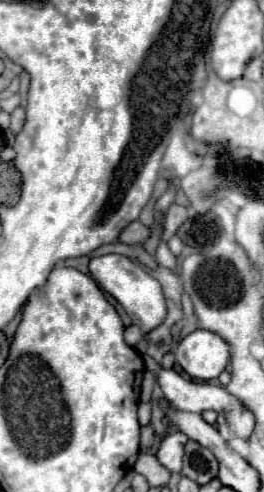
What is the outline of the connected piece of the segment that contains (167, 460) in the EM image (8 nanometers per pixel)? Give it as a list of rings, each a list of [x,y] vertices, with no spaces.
[[[171,433],[171,435],[167,435],[163,441],[161,441],[161,445],[159,445],[159,449],[157,449],[157,453],[155,453],[155,457],[159,459],[159,463],[163,465],[163,467],[167,467],[171,473],[177,473],[177,471],[181,471],[181,459],[183,459],[183,445],[187,443],[187,435],[185,433]]]

